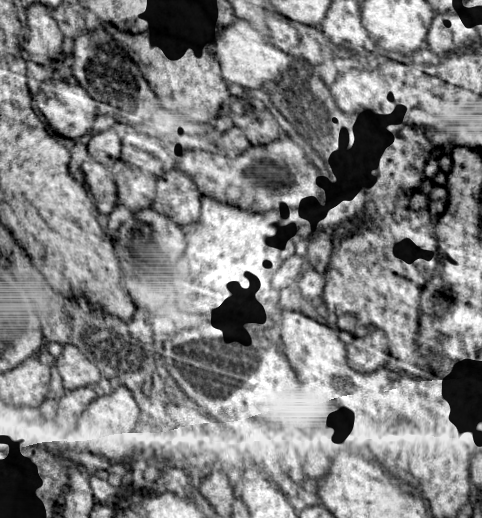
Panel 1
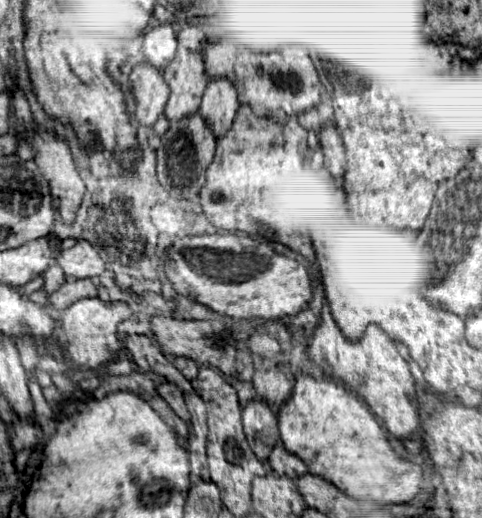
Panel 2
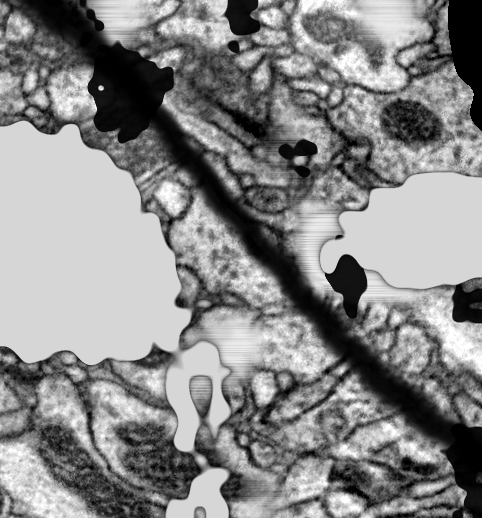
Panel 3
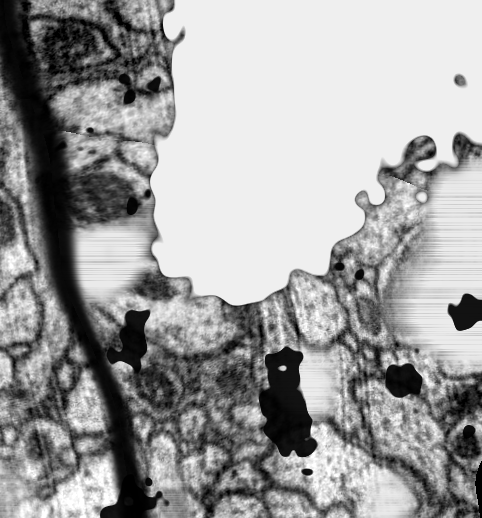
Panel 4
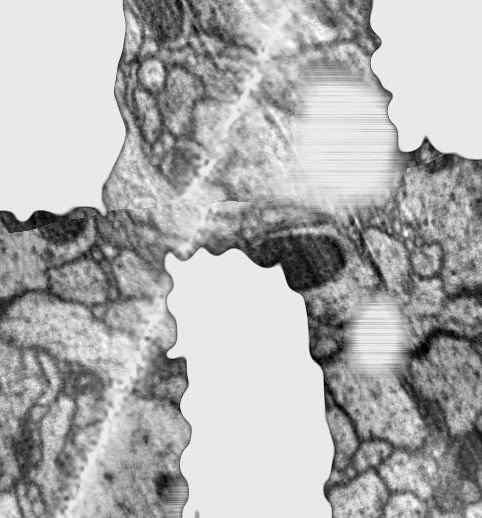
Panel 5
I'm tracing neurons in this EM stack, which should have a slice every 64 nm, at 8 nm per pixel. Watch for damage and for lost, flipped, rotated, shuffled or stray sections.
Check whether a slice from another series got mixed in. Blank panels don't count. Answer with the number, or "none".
3

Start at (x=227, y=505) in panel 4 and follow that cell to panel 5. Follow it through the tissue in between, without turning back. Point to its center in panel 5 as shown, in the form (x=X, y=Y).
(x=359, y=503)

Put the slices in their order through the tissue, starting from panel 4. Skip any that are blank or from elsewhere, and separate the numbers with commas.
4, 2, 1, 5

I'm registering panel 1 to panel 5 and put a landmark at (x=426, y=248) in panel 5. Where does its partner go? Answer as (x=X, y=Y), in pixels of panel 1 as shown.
(x=369, y=343)

